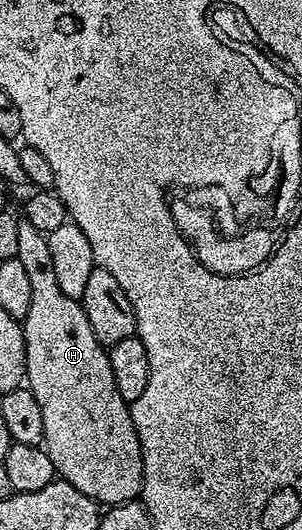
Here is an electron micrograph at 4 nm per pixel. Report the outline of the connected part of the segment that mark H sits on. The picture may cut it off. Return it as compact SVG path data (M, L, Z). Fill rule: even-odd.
M25 220L19 221L18 226L17 257L32 287L28 316L21 319L26 345L25 381L40 403L40 412L44 416L44 449L52 460L57 477L72 484L72 488L80 488L80 492L92 501L106 508L135 501L142 493L142 449L132 424L130 407L116 388L107 347L96 340L96 332L92 332L92 324L88 324L88 316L84 316L81 301L64 296L60 284L56 284L52 252L48 252L46 235Z

